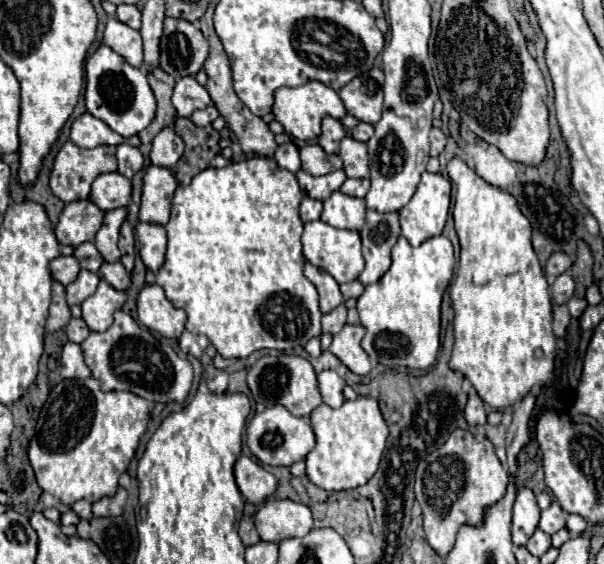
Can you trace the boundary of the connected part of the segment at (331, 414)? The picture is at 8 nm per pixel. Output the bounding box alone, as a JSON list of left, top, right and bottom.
[306,396,388,490]

